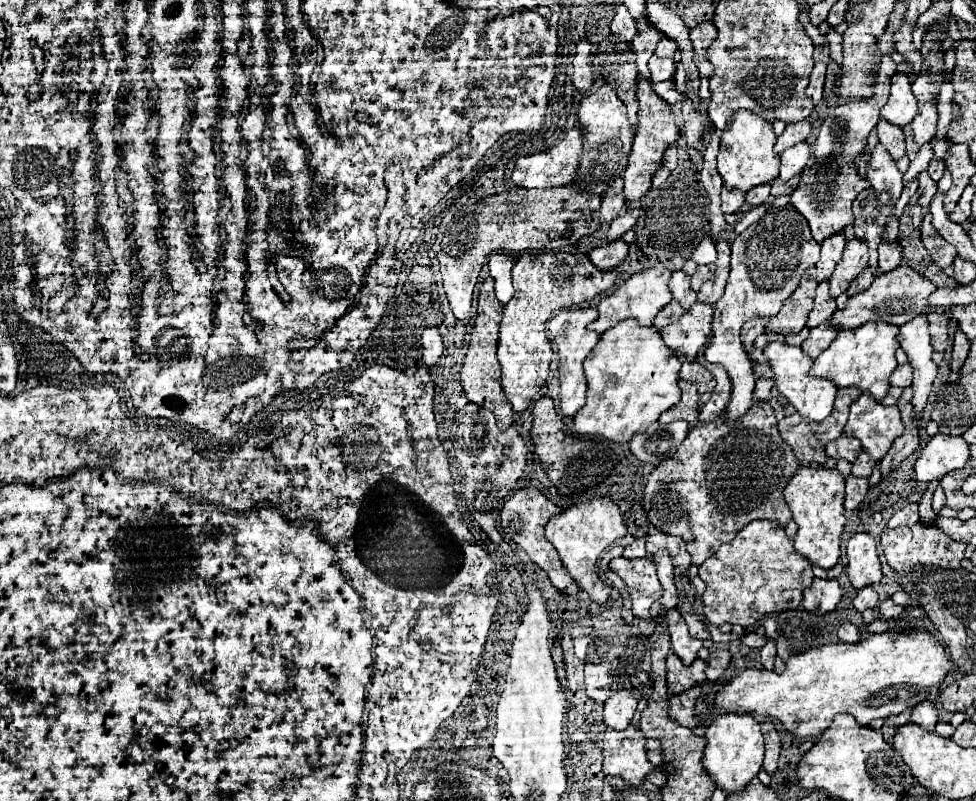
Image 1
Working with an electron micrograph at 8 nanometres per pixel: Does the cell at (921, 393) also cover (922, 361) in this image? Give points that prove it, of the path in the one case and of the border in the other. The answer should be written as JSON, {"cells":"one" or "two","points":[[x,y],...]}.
{"cells":"one","points":[[923,377]]}

